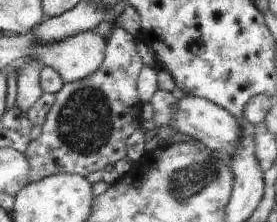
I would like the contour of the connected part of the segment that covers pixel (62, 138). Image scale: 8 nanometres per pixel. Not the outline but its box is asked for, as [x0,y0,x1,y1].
[25,23,144,180]

